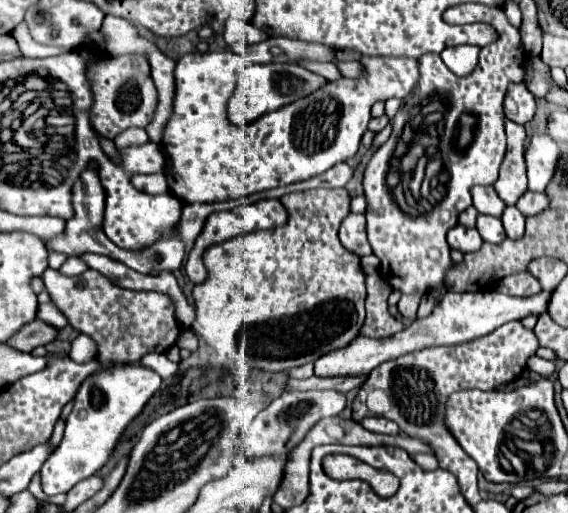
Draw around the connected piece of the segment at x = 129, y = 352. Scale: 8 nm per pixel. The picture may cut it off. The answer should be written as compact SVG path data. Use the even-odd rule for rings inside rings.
M48 269L42 275L50 301L64 313L68 323L96 341L96 361L110 363L140 363L146 353L164 353L176 343L180 325L174 317L172 303L166 295L152 291L128 291L114 285L102 273L88 269L80 277L68 277Z

